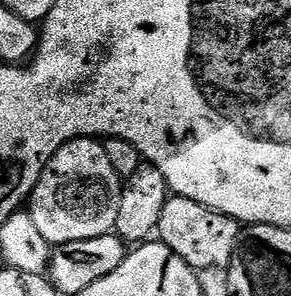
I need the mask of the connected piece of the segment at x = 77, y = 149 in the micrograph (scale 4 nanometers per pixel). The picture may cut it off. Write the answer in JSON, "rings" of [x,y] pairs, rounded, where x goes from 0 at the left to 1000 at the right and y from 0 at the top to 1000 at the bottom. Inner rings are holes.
{"rings":[[[258,463],[182,524],[117,632],[103,669],[117,767],[182,834],[385,787],[405,740],[416,635],[419,605],[378,554],[354,486],[309,463]]]}

